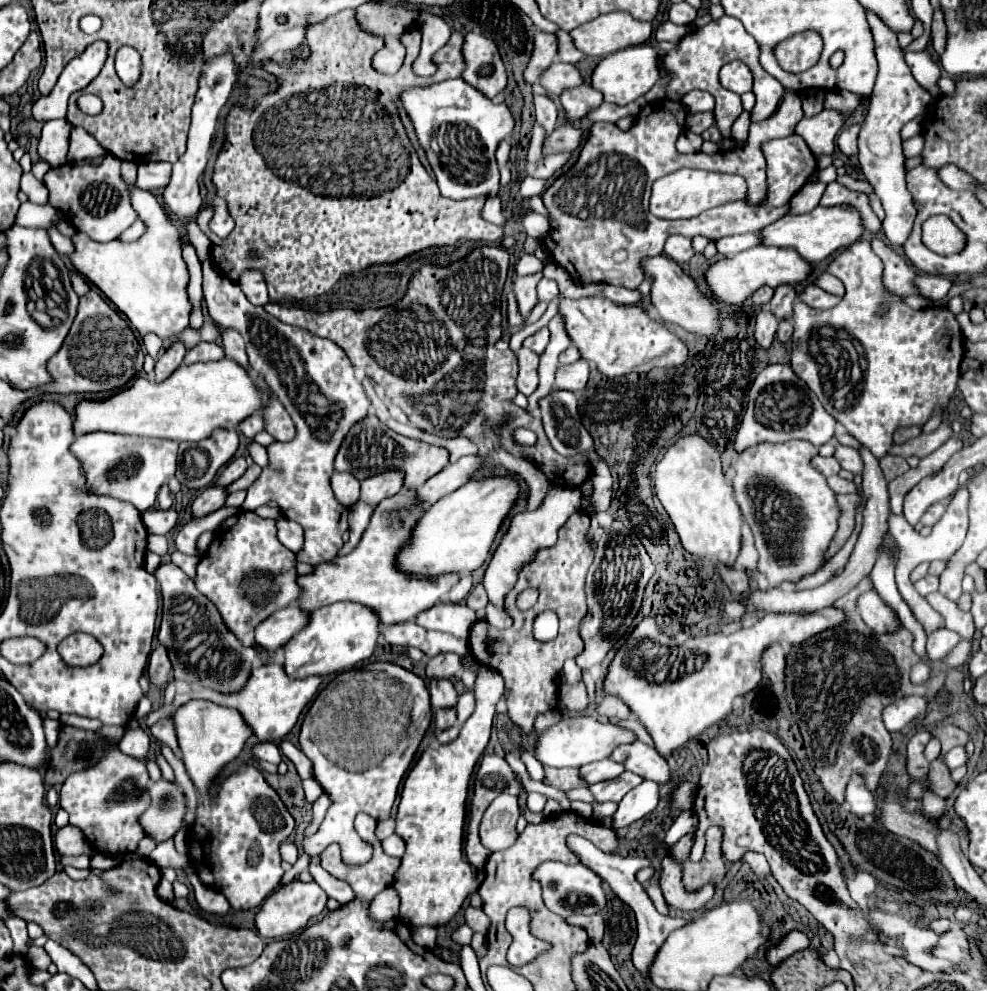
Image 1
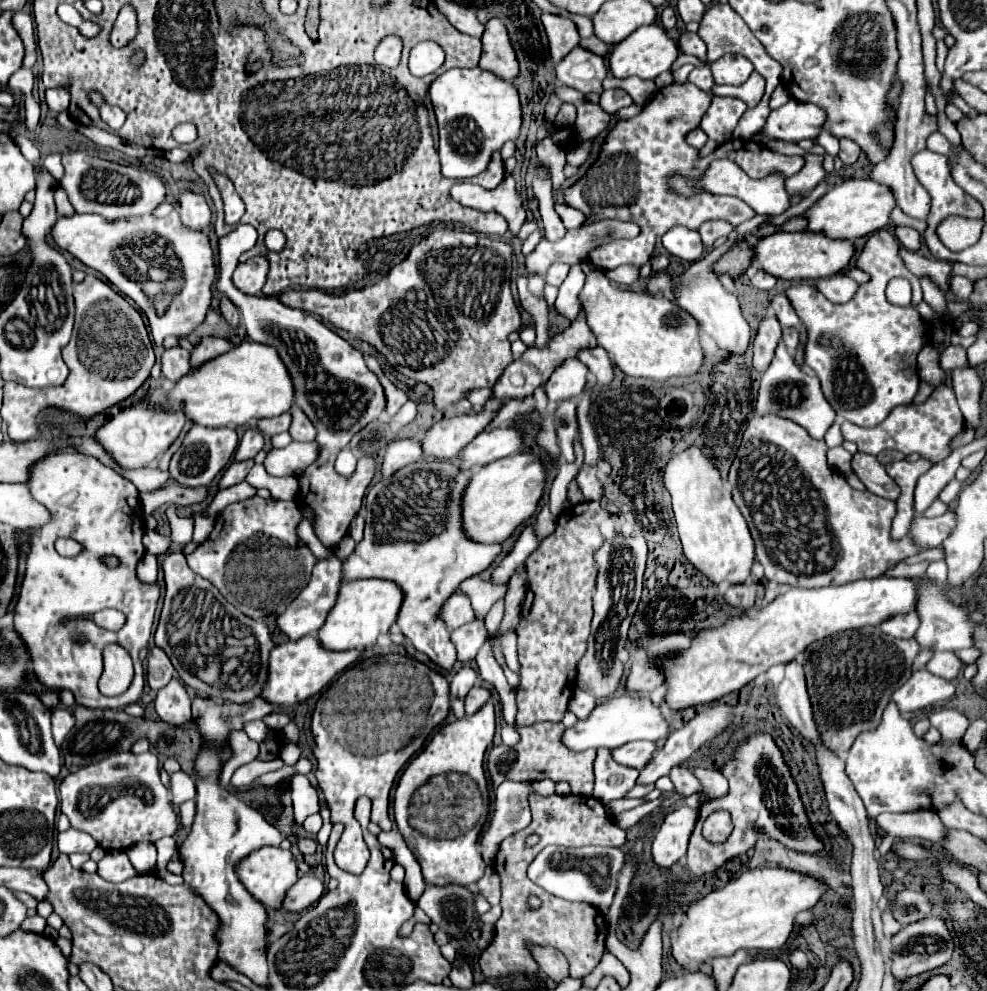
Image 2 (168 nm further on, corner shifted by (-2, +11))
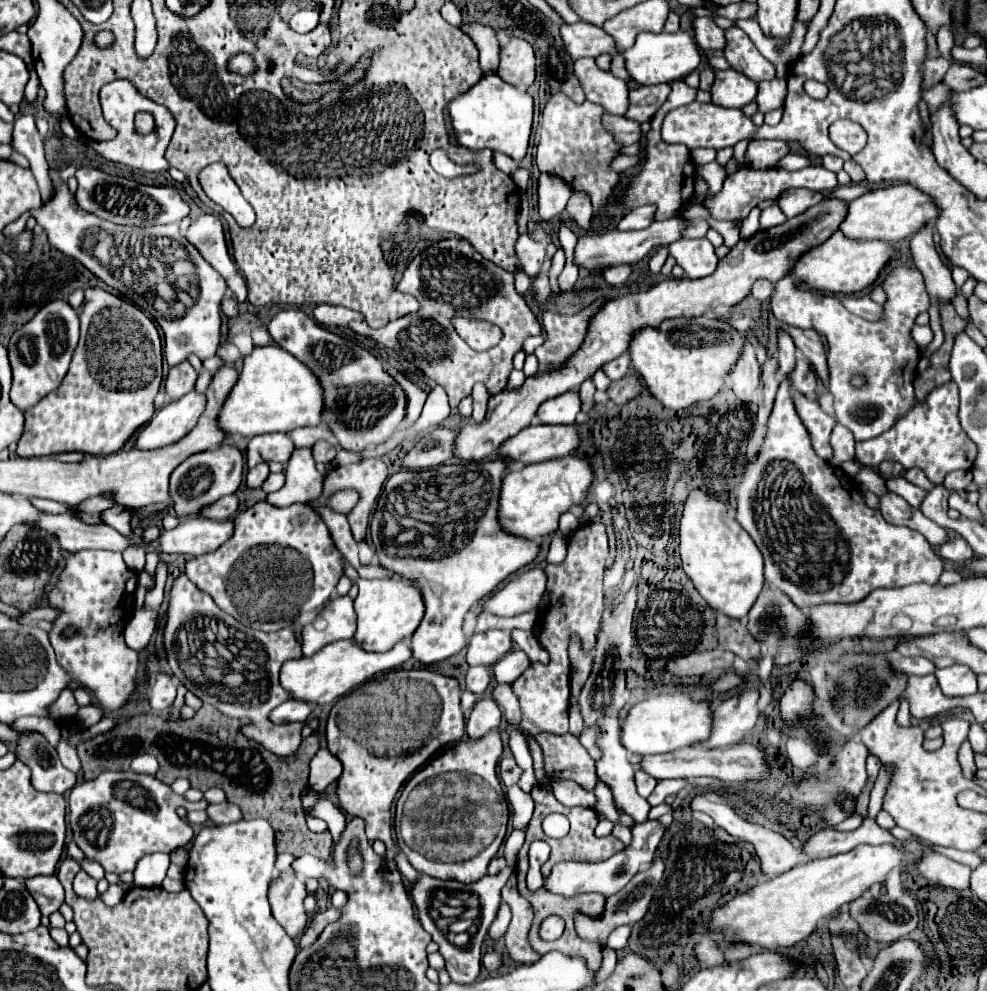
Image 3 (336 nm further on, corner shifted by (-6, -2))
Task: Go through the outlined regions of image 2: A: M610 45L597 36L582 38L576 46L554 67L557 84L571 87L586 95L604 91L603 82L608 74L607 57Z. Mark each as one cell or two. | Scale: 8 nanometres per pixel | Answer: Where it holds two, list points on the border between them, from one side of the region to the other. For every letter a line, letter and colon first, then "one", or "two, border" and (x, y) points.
A: two, border (580, 45), (593, 51), (606, 58)

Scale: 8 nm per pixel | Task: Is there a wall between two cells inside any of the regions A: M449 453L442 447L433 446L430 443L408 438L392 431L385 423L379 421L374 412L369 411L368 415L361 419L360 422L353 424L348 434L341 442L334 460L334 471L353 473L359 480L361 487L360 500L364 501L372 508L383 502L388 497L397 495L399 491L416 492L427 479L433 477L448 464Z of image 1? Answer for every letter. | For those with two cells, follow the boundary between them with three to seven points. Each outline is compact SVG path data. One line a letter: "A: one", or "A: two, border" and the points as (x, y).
A: two, border (361, 482), (378, 471), (395, 468), (403, 476), (402, 489)

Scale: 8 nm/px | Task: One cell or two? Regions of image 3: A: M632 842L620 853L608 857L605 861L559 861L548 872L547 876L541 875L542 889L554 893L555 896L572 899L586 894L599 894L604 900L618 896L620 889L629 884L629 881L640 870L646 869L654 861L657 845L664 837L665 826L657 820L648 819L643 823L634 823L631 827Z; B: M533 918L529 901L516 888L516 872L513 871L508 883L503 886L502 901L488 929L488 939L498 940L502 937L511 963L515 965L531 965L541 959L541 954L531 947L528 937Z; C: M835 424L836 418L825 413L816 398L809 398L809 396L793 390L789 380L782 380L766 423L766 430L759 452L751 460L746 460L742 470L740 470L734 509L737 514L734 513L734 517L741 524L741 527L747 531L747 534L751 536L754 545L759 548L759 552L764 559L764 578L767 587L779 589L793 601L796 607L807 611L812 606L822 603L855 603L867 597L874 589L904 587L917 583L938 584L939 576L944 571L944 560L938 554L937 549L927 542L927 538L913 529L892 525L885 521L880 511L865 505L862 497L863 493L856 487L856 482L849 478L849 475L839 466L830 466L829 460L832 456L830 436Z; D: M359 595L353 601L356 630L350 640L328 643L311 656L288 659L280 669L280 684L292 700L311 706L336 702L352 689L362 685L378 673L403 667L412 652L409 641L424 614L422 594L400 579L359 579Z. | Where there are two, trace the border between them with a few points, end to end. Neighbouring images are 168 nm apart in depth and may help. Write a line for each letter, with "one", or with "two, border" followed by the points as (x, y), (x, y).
A: one
B: two, border (502, 901), (506, 902), (511, 912), (509, 924), (503, 933), (503, 937)
C: two, border (793, 390), (791, 392), (791, 399), (794, 411), (806, 429), (811, 448), (828, 462)
D: two, border (350, 639), (355, 645), (368, 651), (384, 651), (402, 639), (406, 641)

